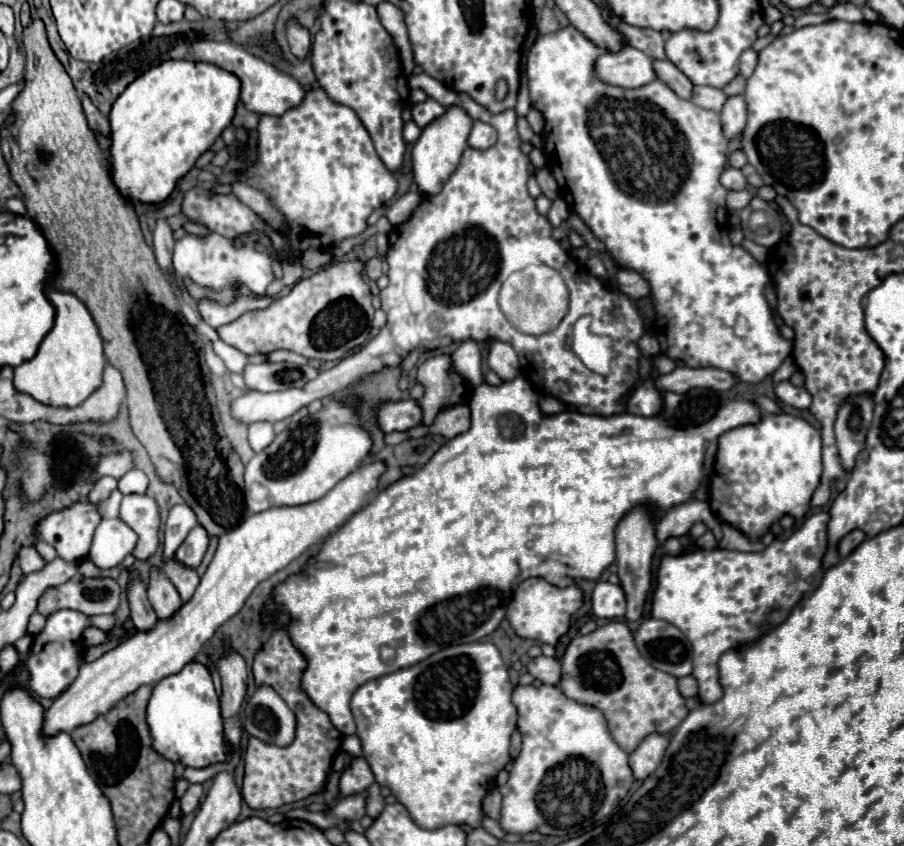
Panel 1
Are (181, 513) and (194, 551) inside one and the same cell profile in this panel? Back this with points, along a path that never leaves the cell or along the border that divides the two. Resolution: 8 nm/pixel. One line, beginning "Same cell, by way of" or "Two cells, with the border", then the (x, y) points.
Two cells, with the border (174, 556), (176, 550), (180, 548), (186, 536), (190, 533), (190, 530), (199, 523)

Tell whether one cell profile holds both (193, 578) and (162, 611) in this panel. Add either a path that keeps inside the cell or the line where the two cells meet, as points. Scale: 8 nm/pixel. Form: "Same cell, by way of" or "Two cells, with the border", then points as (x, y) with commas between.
Two cells, with the border (161, 567), (180, 593), (183, 602)

